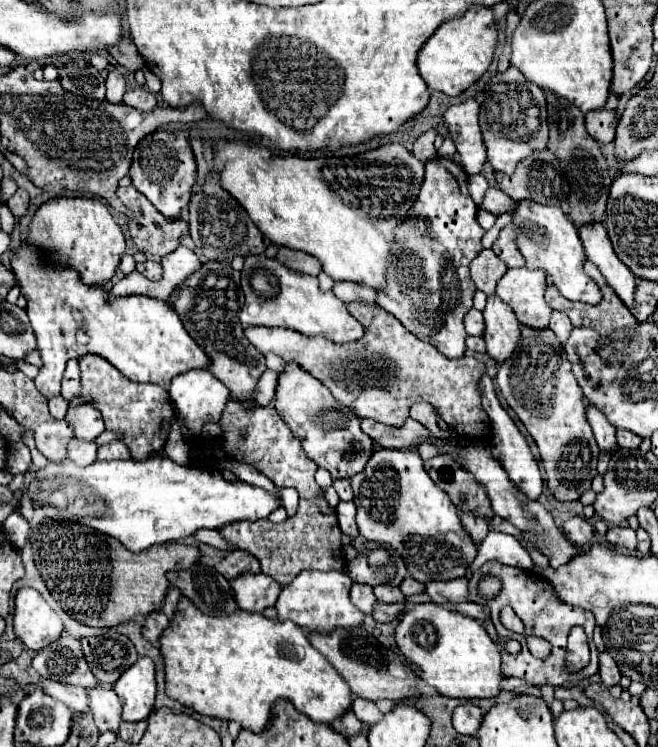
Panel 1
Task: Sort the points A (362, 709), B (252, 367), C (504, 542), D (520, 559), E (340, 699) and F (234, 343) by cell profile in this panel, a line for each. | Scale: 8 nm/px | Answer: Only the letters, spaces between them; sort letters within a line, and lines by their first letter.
A
B F
C D
E

